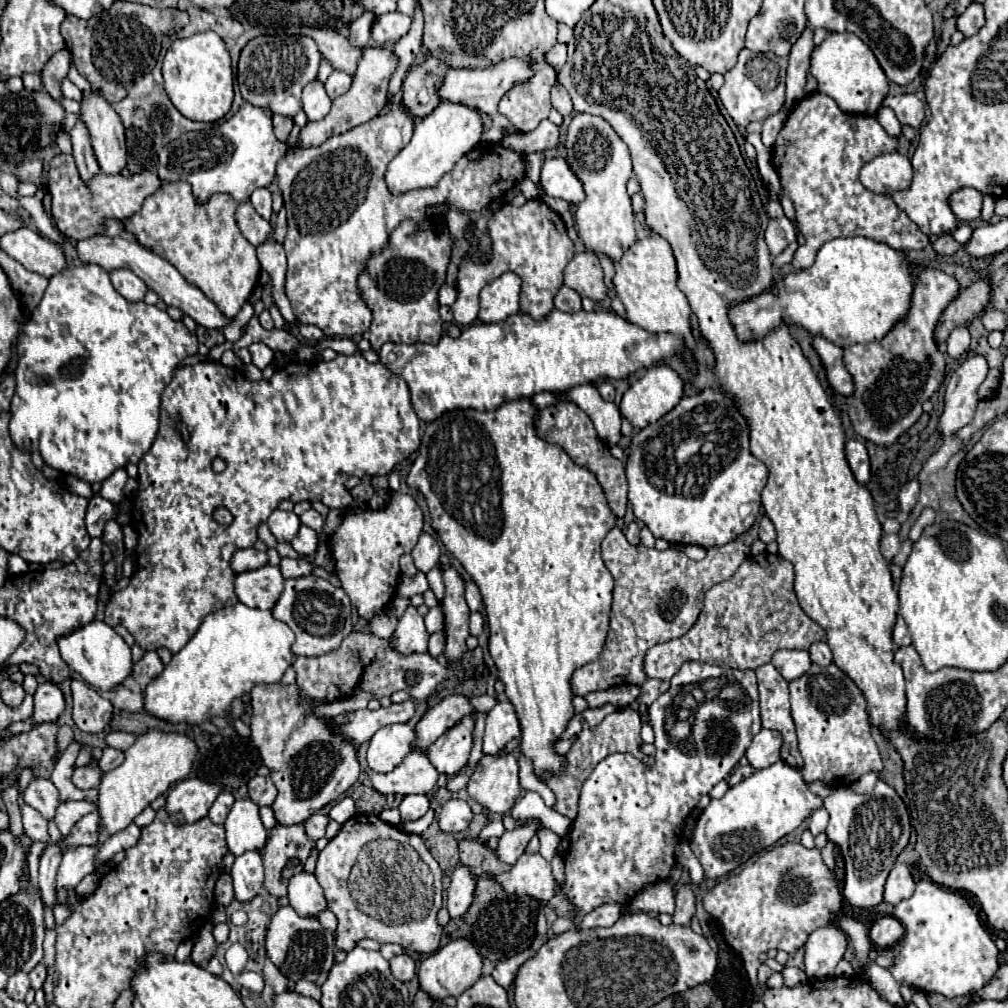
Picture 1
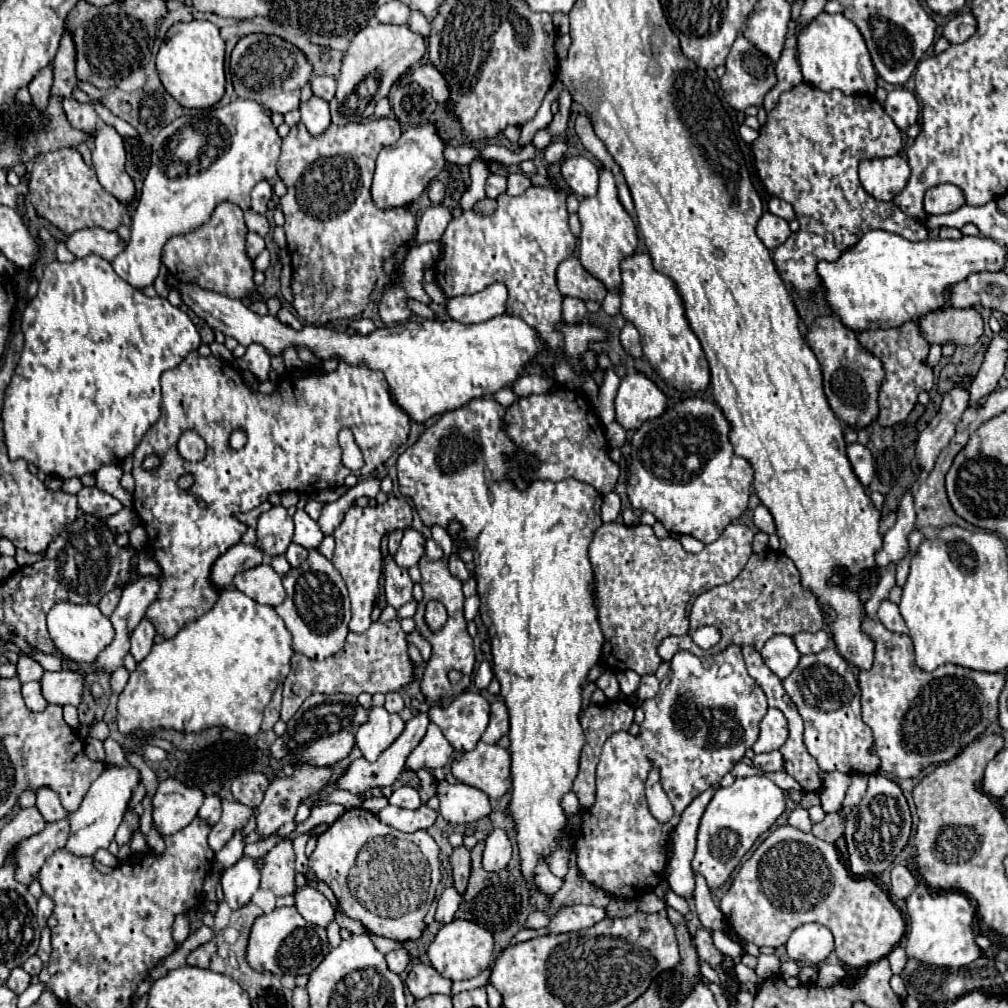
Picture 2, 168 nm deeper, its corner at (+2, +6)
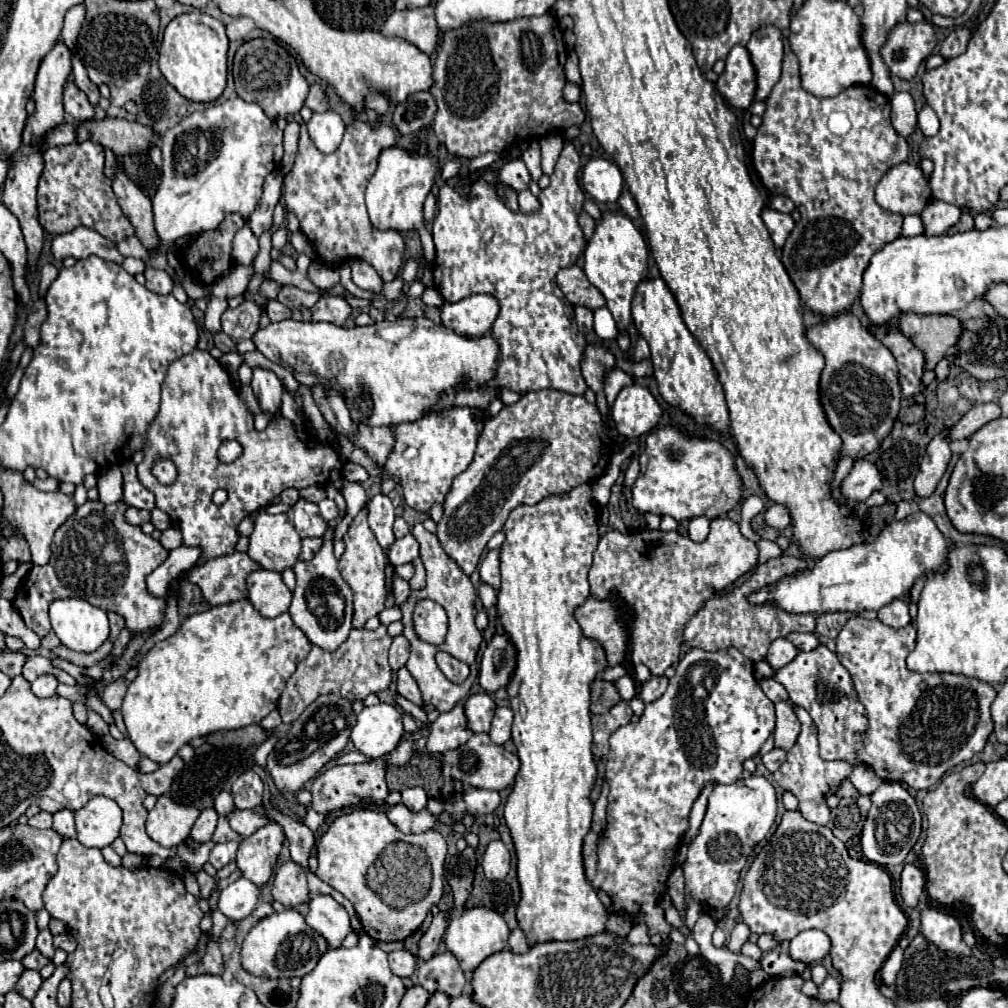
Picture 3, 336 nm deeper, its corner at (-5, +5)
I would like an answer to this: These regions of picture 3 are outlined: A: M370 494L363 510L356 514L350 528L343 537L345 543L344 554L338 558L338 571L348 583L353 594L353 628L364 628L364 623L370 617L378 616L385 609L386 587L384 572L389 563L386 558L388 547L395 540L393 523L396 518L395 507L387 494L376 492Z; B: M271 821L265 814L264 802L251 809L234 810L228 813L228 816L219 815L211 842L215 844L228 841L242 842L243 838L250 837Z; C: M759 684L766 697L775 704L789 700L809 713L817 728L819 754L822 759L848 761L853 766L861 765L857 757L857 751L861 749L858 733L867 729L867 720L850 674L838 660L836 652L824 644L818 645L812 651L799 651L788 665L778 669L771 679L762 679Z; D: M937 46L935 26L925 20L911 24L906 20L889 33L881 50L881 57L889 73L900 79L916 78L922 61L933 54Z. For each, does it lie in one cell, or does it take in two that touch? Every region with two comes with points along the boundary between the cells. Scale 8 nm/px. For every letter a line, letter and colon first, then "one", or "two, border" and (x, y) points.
A: two, border (364, 509), (367, 525), (385, 552)
B: two, border (227, 816), (226, 819), (229, 826), (243, 837)
C: two, border (771, 678), (785, 690), (789, 699)
D: one

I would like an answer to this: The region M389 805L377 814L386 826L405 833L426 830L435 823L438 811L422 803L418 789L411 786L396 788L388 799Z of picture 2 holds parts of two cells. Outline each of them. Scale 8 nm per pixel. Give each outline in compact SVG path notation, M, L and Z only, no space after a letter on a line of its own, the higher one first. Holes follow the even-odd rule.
M402 786L396 788L388 799L389 804L399 808L406 808L408 810L415 810L422 806L422 801L419 796L418 789L411 786Z
M422 803L422 806L415 810L399 808L389 804L377 814L379 820L386 826L392 826L396 830L405 833L426 830L435 823L438 811L432 810L429 805Z

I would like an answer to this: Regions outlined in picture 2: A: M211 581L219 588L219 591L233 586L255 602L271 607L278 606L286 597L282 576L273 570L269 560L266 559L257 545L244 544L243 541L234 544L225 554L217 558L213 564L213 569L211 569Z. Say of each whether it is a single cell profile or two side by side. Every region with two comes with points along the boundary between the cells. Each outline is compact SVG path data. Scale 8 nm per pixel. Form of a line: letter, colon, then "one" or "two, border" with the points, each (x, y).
A: two, border (265, 558), (261, 563), (239, 571), (232, 578), (231, 583), (233, 585)

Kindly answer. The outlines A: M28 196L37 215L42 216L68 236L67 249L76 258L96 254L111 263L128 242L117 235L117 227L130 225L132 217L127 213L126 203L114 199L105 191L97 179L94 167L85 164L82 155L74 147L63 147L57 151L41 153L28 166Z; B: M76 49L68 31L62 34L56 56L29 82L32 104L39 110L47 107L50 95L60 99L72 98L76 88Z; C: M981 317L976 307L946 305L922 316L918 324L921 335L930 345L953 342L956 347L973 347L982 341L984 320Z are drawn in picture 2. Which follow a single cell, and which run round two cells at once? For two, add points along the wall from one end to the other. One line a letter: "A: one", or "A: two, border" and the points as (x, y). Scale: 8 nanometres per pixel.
A: two, border (115, 231), (94, 226), (77, 229), (68, 236)
B: two, border (50, 64), (52, 74), (50, 94)
C: one

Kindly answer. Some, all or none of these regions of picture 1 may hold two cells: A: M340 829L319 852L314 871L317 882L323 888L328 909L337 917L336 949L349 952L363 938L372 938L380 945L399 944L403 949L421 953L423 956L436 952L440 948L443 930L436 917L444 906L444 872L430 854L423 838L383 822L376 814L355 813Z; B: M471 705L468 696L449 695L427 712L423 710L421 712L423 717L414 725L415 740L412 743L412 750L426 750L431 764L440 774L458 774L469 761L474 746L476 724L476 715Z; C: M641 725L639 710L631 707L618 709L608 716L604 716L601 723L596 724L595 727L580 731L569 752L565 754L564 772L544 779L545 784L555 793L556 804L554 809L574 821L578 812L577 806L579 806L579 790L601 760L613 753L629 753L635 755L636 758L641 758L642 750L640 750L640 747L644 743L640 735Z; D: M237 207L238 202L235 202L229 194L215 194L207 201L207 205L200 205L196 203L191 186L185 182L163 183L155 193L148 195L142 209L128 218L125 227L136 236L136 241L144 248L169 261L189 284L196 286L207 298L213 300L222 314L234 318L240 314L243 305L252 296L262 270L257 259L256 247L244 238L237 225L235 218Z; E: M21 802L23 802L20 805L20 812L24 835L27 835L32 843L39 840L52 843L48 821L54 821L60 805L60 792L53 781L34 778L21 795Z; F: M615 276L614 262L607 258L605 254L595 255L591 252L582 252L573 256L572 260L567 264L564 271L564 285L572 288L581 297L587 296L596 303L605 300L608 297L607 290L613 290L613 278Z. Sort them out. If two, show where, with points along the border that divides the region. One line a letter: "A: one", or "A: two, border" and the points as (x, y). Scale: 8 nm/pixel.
A: one
B: two, border (474, 714), (469, 711), (464, 714), (425, 749)
C: one
D: one
E: two, border (23, 803), (25, 802), (36, 809), (47, 821)
F: two, border (598, 255), (603, 282), (608, 289)

